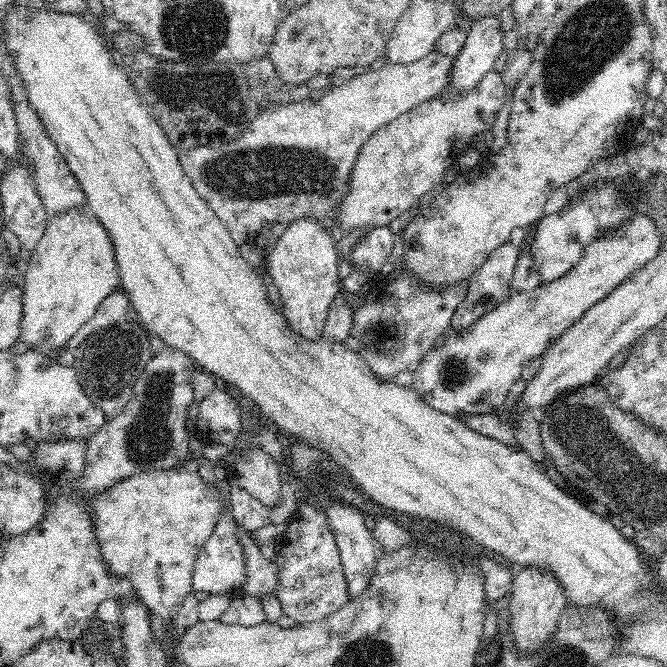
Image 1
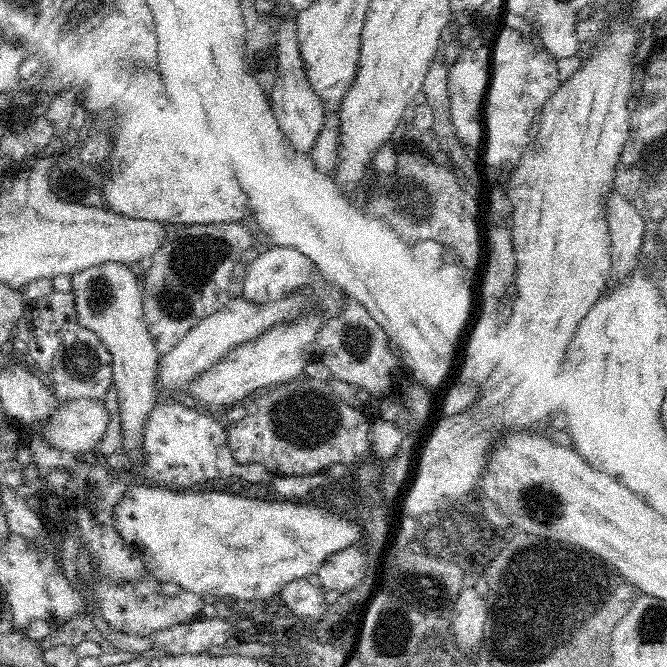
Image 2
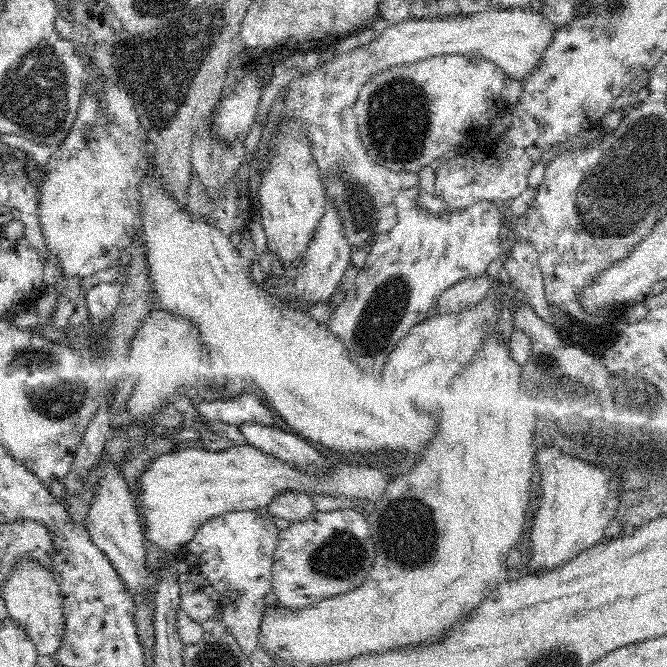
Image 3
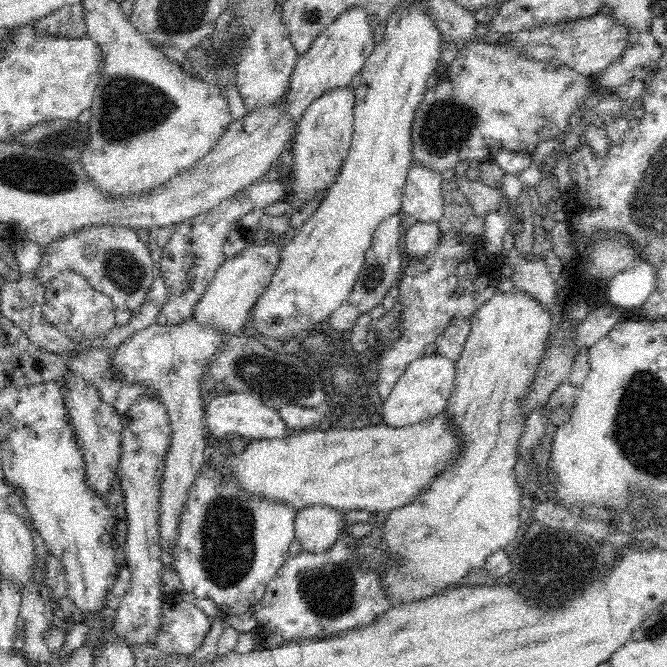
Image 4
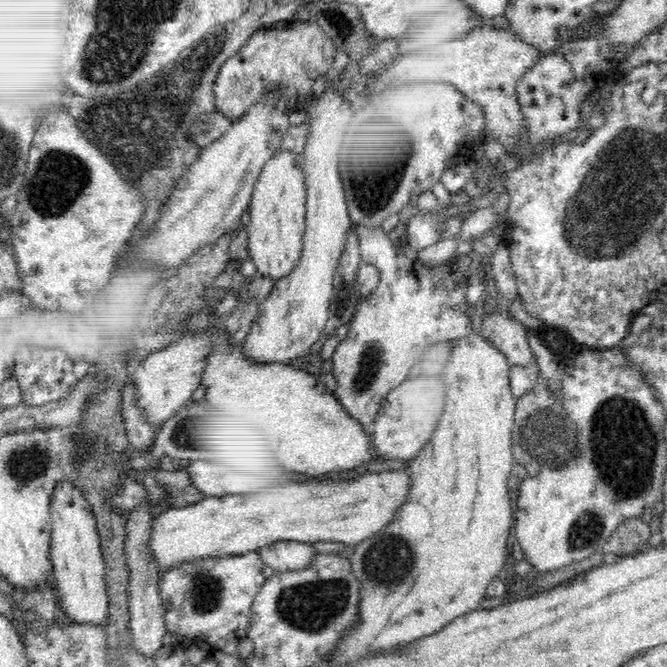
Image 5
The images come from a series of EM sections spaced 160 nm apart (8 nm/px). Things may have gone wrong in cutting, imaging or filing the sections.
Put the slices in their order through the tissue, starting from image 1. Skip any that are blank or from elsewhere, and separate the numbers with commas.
1, 3, 5, 4, 2

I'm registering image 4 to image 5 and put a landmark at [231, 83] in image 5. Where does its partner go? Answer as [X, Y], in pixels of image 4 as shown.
[300, 25]

